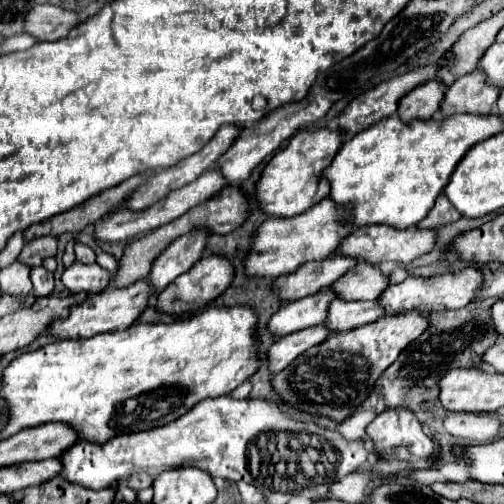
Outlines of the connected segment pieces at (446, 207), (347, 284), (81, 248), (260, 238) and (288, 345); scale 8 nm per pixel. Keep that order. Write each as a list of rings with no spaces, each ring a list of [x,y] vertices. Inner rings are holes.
[[[440,194],[436,198],[434,208],[428,212],[428,216],[418,224],[420,230],[436,230],[440,226],[446,226],[450,222],[460,220],[460,212],[448,202],[448,198],[444,194]]]
[[[360,262],[352,266],[344,276],[328,286],[336,298],[344,300],[376,300],[388,286],[388,276],[384,276],[378,266],[368,266]]]
[[[76,244],[76,260],[82,264],[94,264],[96,262],[96,252],[90,246]]]
[[[324,198],[304,214],[298,214],[296,218],[270,218],[260,228],[256,230],[250,250],[244,260],[244,272],[248,278],[258,276],[258,278],[276,278],[276,276],[286,276],[296,272],[304,262],[310,260],[324,260],[328,258],[340,238],[344,234],[350,234],[350,226],[340,226],[340,214],[342,210],[336,210],[332,206],[330,198]]]
[[[324,324],[304,328],[298,332],[292,332],[280,340],[276,340],[268,350],[268,368],[272,374],[284,370],[294,358],[298,358],[304,350],[320,344],[320,340],[328,338],[330,330],[326,330]]]

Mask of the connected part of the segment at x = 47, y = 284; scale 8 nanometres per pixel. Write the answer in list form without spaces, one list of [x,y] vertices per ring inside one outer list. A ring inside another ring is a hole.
[[[43,266],[32,268],[30,272],[30,279],[32,282],[32,290],[34,296],[48,296],[54,288],[54,276],[52,272],[48,272]]]

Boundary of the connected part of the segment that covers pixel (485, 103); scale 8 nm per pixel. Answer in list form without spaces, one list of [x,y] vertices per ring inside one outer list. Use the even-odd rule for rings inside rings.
[[[474,70],[472,74],[466,74],[458,78],[452,86],[446,88],[438,118],[448,118],[454,114],[478,114],[488,116],[488,112],[494,112],[494,104],[500,90],[496,86],[488,86],[484,82],[484,74],[480,70]]]

